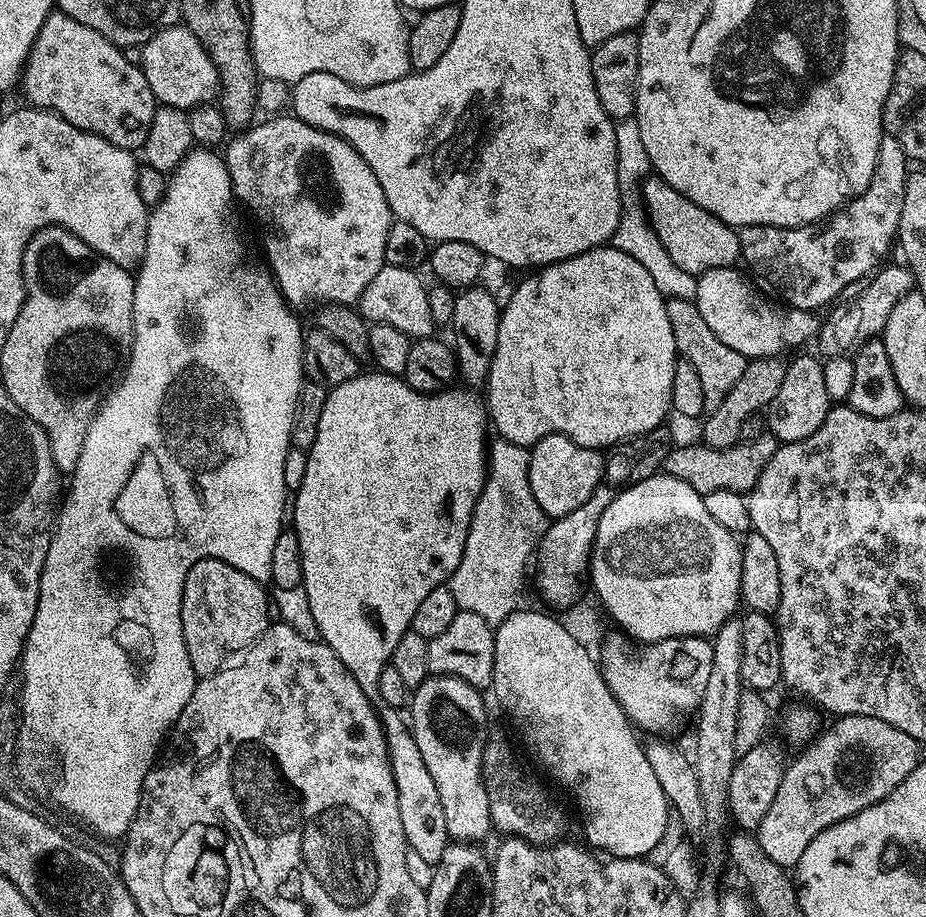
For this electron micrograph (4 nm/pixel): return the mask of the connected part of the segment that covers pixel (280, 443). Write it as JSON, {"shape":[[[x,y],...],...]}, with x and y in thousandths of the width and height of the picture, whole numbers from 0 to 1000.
{"shape":[[[212,159],[190,182],[190,186],[185,189],[176,216],[161,230],[158,273],[146,298],[143,386],[137,401],[120,424],[122,427],[118,426],[109,435],[108,445],[97,460],[97,469],[93,469],[93,482],[89,486],[84,508],[76,516],[78,529],[75,532],[72,529],[71,540],[63,554],[54,600],[50,600],[50,613],[45,617],[37,678],[26,698],[26,709],[19,721],[19,737],[26,740],[22,746],[22,763],[19,762],[22,817],[17,820],[17,833],[22,836],[23,848],[35,851],[36,857],[44,859],[67,884],[75,885],[97,906],[105,907],[117,916],[124,912],[133,913],[137,908],[151,878],[158,844],[168,832],[175,808],[185,799],[197,774],[201,774],[201,766],[205,766],[205,757],[210,757],[212,751],[214,738],[202,715],[194,668],[202,624],[216,610],[239,610],[240,613],[256,618],[262,626],[268,626],[270,630],[289,635],[294,628],[298,592],[302,589],[302,575],[309,571],[309,551],[313,538],[307,514],[309,495],[315,487],[315,466],[322,430],[325,421],[330,418],[330,362],[329,359],[324,359],[324,349],[320,346],[323,344],[311,335],[293,296],[268,276],[268,270],[259,258],[255,227],[257,228],[257,219],[251,212],[248,190],[241,173],[232,165]]]}

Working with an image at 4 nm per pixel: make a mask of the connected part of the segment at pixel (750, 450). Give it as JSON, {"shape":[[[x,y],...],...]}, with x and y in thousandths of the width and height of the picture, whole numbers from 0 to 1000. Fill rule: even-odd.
{"shape":[[[826,473],[813,481],[806,481],[787,489],[769,489],[766,484],[739,484],[735,489],[727,487],[717,501],[716,514],[722,519],[741,526],[741,530],[749,530],[757,541],[768,539],[771,534],[793,534],[805,539],[812,535],[813,530],[823,521],[823,513],[827,513],[827,504],[836,499],[840,481],[837,475]]]}

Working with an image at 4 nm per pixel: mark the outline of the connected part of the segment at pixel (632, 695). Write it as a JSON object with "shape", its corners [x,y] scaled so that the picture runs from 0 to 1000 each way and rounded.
{"shape":[[[657,694],[651,699],[652,708],[646,711],[646,723],[654,748],[659,748],[663,761],[684,791],[704,798],[700,800],[708,800],[713,785],[726,785],[738,776],[751,778],[766,740],[771,714],[768,701],[754,694],[740,694],[695,702],[688,706],[691,707],[688,711],[681,711],[679,699],[670,694]]]}

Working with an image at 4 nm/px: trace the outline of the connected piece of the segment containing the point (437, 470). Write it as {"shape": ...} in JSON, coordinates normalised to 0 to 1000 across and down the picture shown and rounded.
{"shape":[[[409,403],[401,405],[390,405],[388,410],[378,412],[378,417],[369,417],[356,424],[352,444],[348,447],[348,457],[343,459],[343,478],[339,486],[332,490],[330,521],[326,521],[326,530],[317,538],[317,549],[313,554],[313,571],[320,575],[320,593],[324,597],[324,624],[328,627],[326,639],[330,643],[330,652],[335,652],[335,665],[339,668],[339,678],[343,678],[344,697],[354,702],[365,718],[369,718],[374,731],[382,735],[387,748],[391,748],[393,756],[398,761],[406,761],[408,739],[413,739],[413,731],[420,727],[425,704],[430,704],[434,691],[443,688],[447,665],[451,665],[456,652],[460,652],[464,643],[485,636],[496,613],[499,612],[509,562],[512,561],[513,550],[523,533],[529,459],[524,437],[519,433],[517,436],[505,423],[492,421],[478,427],[452,427],[431,410],[423,410],[420,406]]]}

